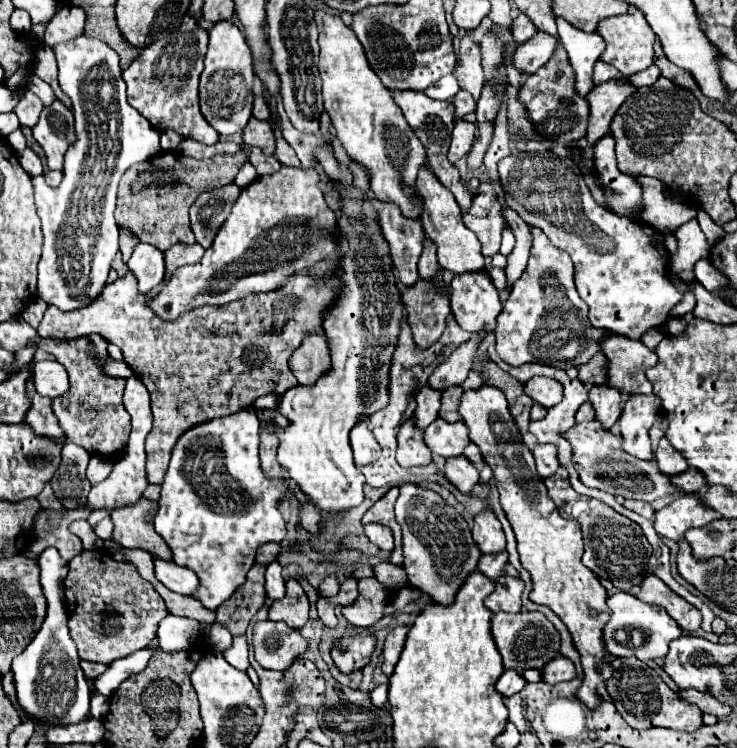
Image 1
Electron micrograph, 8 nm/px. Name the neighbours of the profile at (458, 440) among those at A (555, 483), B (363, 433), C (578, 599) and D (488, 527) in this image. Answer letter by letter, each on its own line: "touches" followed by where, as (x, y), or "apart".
A: apart
B: apart
C: touches (466, 428)
D: apart

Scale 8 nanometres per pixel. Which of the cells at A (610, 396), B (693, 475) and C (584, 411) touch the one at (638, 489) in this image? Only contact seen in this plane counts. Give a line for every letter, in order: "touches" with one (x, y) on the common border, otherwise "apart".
A: touches (601, 426)
B: touches (674, 485)
C: touches (585, 420)

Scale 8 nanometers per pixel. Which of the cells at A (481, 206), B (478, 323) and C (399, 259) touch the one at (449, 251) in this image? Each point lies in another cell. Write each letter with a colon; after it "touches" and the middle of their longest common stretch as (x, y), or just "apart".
A: touches (475, 235)
B: touches (468, 272)
C: touches (422, 227)

